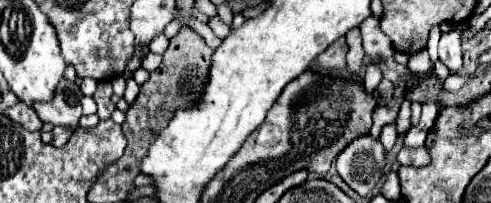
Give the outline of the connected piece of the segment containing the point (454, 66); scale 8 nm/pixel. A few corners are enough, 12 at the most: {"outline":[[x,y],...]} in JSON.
{"outline":[[455,26],[439,40],[439,60],[459,72],[463,66],[461,32]]}

